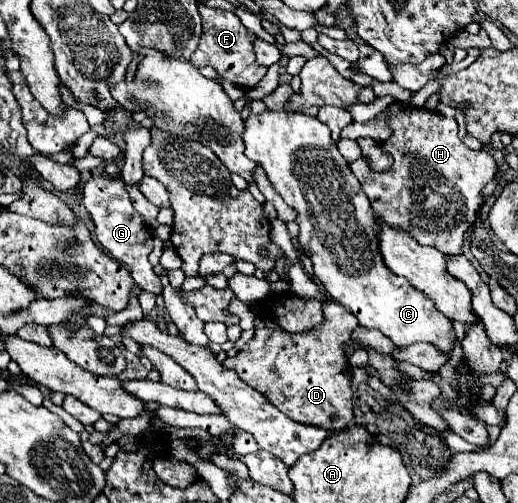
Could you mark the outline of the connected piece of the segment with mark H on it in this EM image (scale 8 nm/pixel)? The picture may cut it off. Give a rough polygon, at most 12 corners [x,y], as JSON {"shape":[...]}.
{"shape":[[387,114],[387,172],[351,164],[375,214],[421,246],[463,254],[497,176],[457,122]]}

